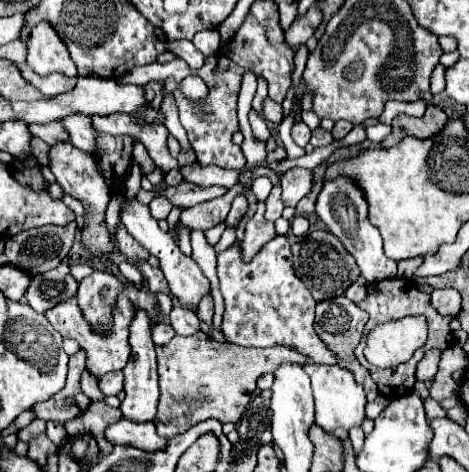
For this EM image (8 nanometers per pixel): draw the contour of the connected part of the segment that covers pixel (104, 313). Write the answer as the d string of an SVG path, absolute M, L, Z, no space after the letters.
M96 270L80 282L80 290L76 294L78 306L96 332L110 330L112 308L124 288L124 280L108 270Z

